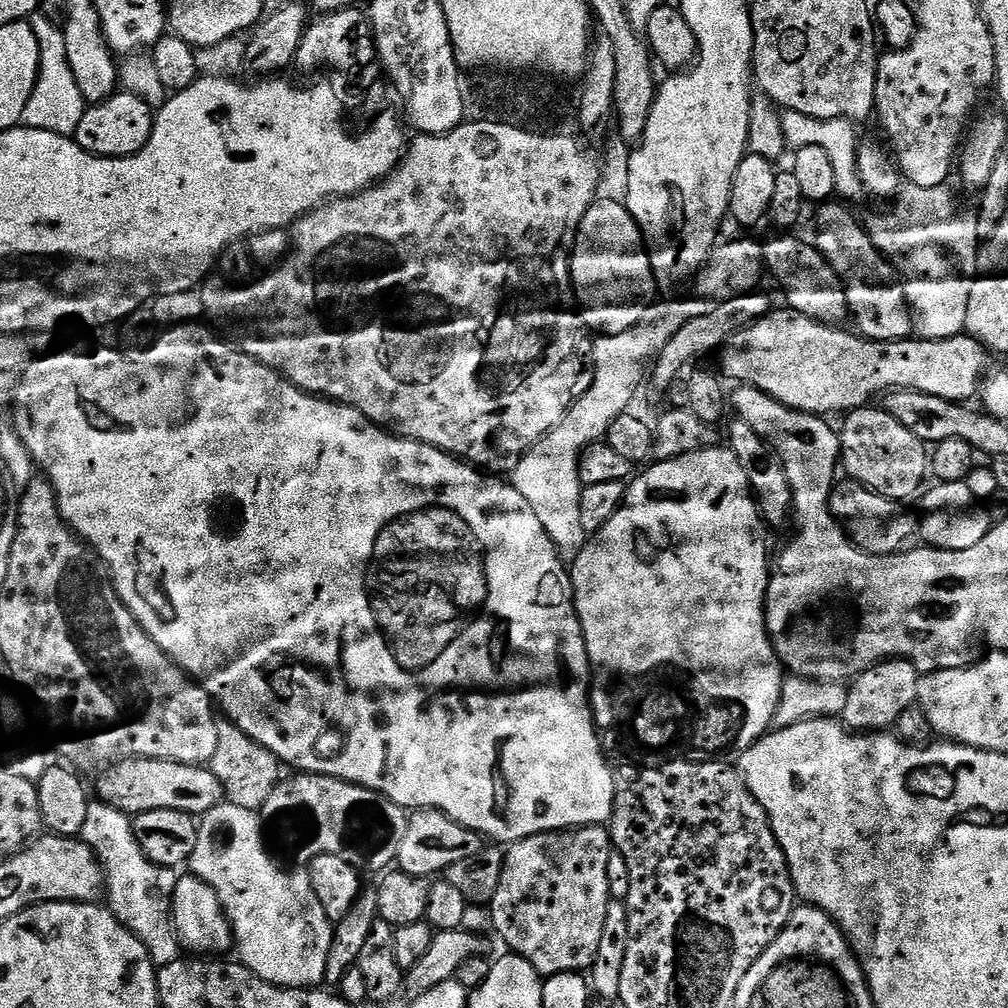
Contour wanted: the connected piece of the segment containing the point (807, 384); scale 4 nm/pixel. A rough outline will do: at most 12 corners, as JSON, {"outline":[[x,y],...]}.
{"outline":[[787,306],[723,345],[730,379],[847,414],[898,388],[971,401],[973,336],[868,340]]}

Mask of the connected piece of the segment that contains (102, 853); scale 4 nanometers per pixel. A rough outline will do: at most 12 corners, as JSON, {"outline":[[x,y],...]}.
{"outline":[[89,803],[79,839],[107,908],[157,969],[182,956],[178,876],[142,854],[133,817]]}

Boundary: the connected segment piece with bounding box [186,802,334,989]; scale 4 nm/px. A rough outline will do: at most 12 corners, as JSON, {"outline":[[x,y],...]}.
{"outline":[[259,811],[199,821],[186,868],[218,894],[235,955],[279,988],[324,984],[334,924]]}

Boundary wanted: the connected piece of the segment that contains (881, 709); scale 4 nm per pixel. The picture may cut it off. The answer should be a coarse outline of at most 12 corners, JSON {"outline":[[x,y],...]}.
{"outline":[[889,658],[847,685],[844,727],[891,729],[916,703],[916,668]]}

